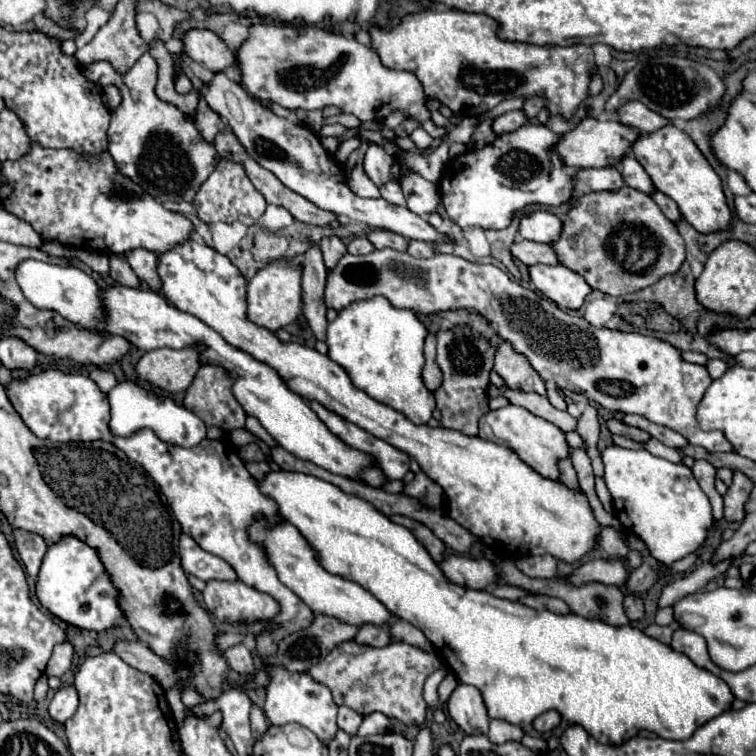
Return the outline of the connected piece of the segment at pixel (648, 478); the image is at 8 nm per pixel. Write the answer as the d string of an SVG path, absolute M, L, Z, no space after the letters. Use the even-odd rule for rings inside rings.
M609 445L601 457L617 519L629 533L645 541L649 553L659 563L671 565L693 553L705 541L713 525L711 505L689 467L655 457L645 449L629 451L617 445Z

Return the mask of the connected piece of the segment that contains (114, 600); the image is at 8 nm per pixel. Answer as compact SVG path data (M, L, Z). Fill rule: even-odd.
M65 535L49 545L41 561L35 595L49 613L79 629L109 631L117 627L119 621L125 621L125 611L119 605L119 591L101 563L97 549L73 535Z

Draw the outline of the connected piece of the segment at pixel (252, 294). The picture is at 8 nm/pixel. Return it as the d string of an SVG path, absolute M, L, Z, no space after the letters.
M275 261L267 267L259 269L257 275L247 283L247 317L251 323L265 327L269 331L277 331L297 321L301 315L301 271L299 265L291 265L289 261Z

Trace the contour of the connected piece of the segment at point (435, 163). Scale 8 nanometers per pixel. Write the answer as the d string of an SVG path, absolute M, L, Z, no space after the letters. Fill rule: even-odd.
M441 143L430 155L424 157L410 151L402 151L407 166L411 171L419 173L423 178L431 182L439 182L444 174L449 161L449 145Z

